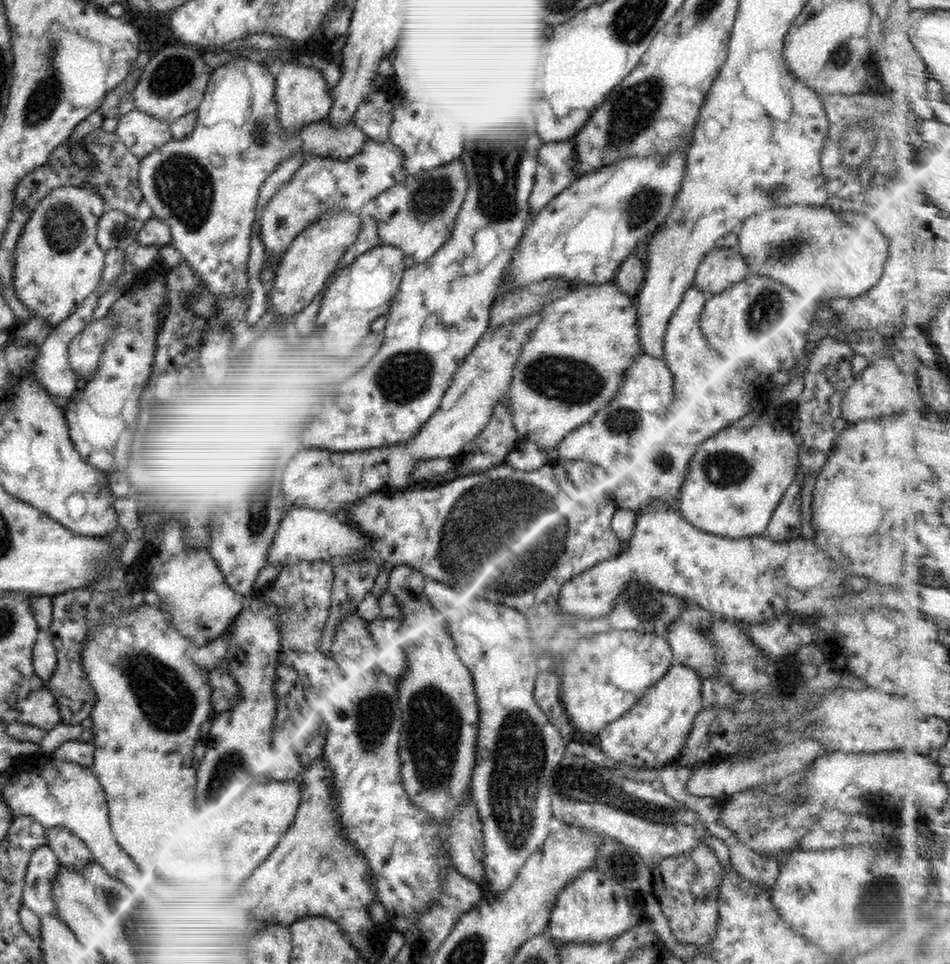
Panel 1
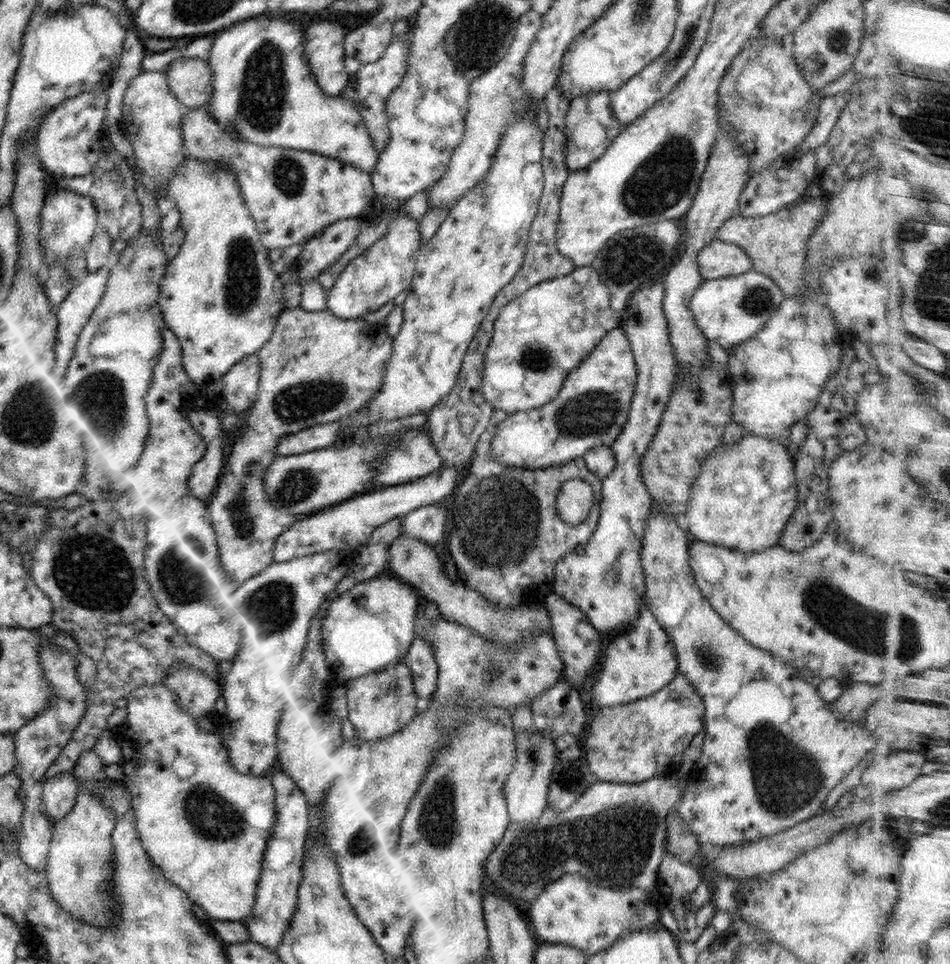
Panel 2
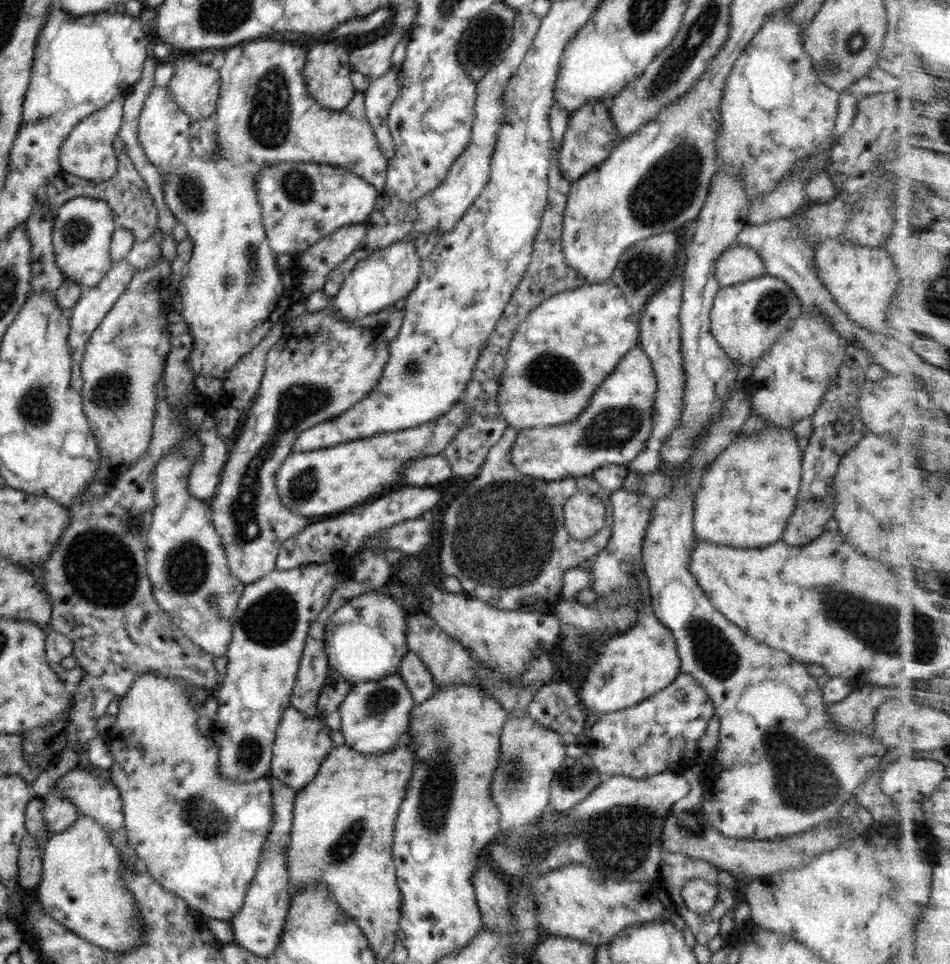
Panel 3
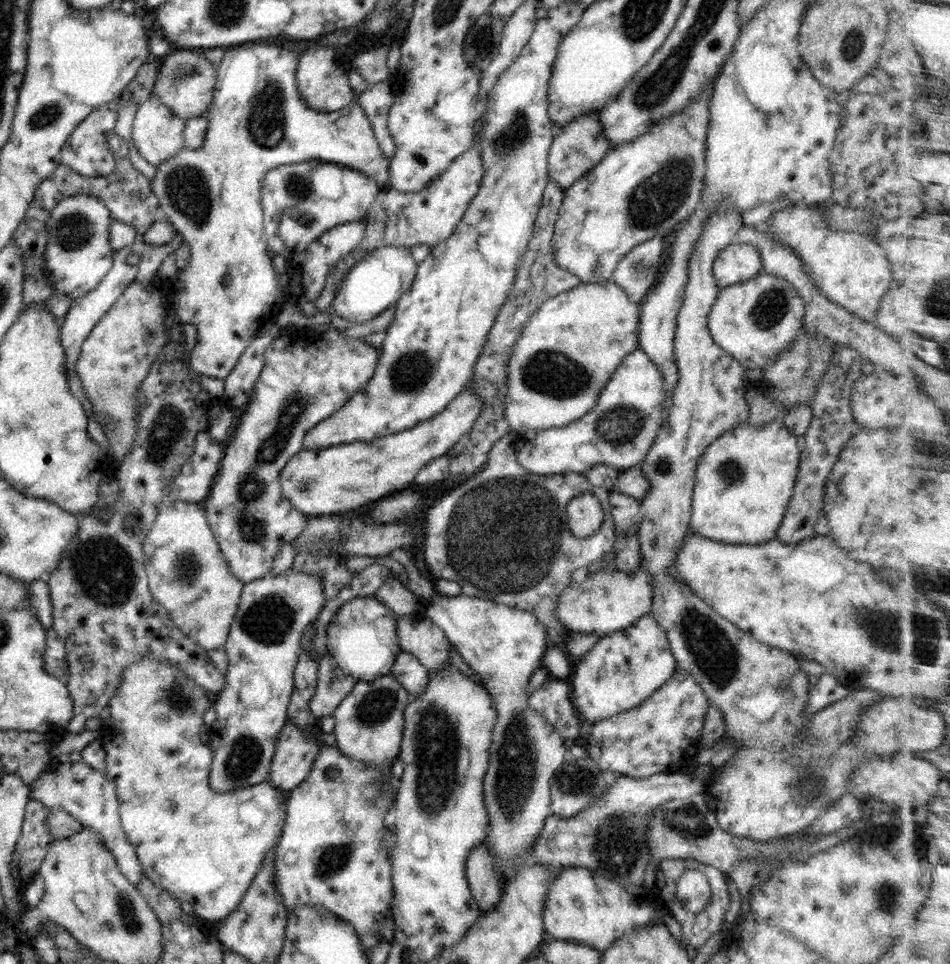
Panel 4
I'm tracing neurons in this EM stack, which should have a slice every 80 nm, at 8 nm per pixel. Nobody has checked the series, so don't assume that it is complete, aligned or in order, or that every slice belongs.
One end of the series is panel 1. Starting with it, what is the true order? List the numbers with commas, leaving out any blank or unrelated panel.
1, 4, 3, 2

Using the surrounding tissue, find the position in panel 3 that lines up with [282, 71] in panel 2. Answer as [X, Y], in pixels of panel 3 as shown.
[293, 87]

